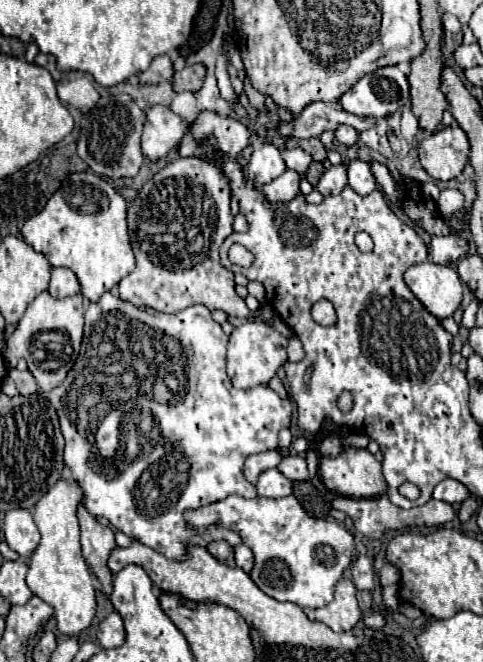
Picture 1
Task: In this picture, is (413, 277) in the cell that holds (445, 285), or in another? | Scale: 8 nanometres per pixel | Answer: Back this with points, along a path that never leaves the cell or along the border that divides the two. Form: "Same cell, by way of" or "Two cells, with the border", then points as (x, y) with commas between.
Same cell, by way of (438, 271)

